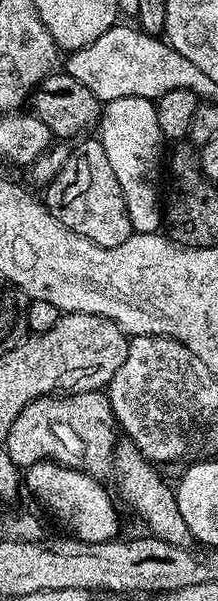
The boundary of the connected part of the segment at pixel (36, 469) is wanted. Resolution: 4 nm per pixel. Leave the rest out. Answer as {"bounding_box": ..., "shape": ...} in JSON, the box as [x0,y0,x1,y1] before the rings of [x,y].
{"bounding_box":[24,460,120,543],"shape":[[[51,460],[35,462],[27,467],[24,486],[69,529],[80,542],[104,543],[117,539],[120,528],[116,508],[103,487],[104,484],[91,474],[70,469]]]}

